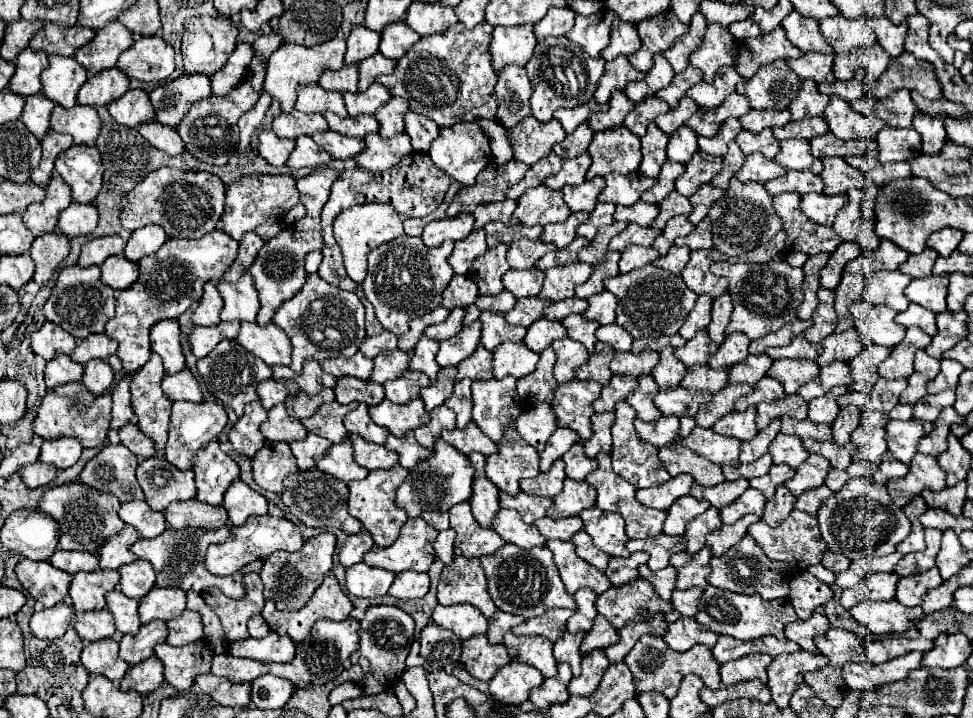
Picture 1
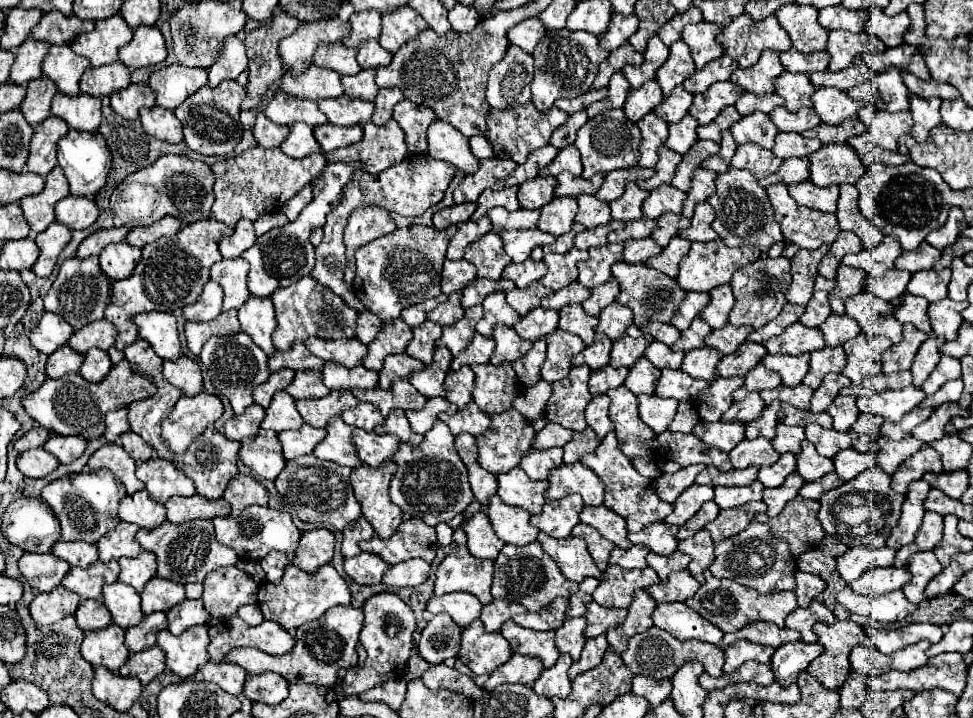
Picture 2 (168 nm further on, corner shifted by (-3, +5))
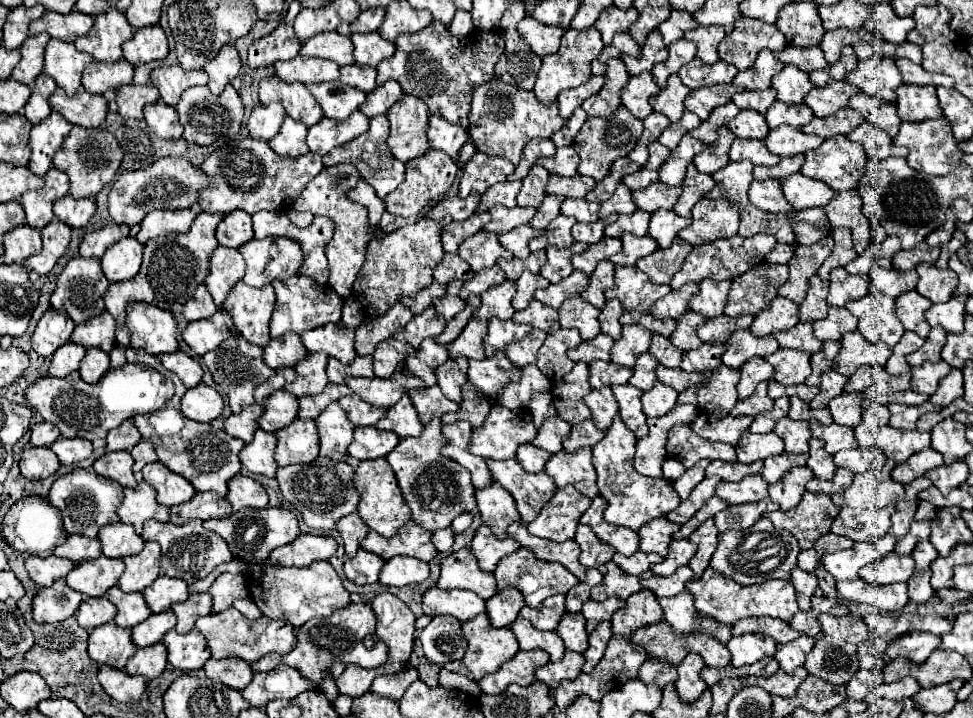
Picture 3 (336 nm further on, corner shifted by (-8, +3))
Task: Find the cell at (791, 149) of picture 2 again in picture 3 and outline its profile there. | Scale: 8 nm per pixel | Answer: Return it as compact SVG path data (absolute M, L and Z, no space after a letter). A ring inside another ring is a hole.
M789 125L769 131L765 139L765 145L769 147L769 151L779 157L791 157L797 153L805 153L809 149L817 149L821 143L823 143L821 137L805 135L803 131L789 127Z

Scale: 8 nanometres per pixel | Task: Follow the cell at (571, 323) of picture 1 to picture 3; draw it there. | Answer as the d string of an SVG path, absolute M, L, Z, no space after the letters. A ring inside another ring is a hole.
M581 297L565 299L565 303L559 307L559 323L561 327L575 327L579 329L581 337L585 341L593 339L599 333L599 309L591 303L585 303Z

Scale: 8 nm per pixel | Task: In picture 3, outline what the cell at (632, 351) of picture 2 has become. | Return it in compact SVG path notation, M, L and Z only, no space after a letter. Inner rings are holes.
M625 325L623 335L619 341L615 341L611 349L611 361L617 367L633 367L637 363L637 357L643 355L649 349L651 343L651 331L637 325Z

